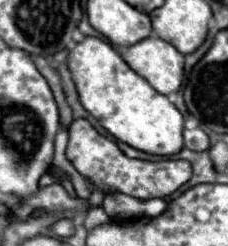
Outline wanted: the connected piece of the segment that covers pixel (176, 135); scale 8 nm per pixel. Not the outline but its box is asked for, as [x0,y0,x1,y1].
[67,36,183,156]

